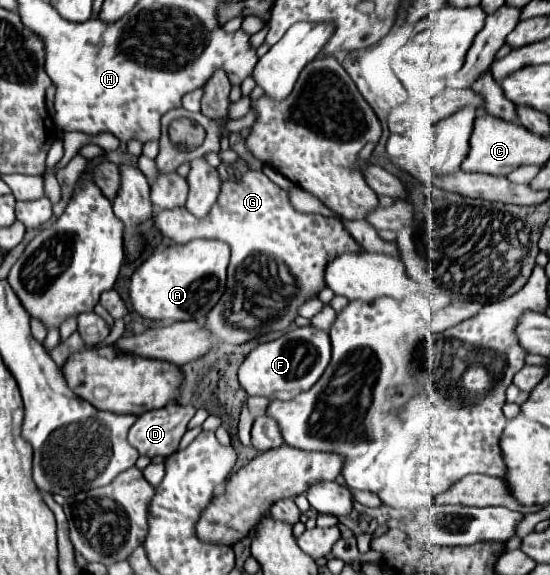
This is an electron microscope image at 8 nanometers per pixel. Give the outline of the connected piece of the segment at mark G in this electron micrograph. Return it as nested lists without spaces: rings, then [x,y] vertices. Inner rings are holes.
[[[248,171],[240,177],[238,183],[224,181],[222,191],[214,207],[204,219],[196,219],[184,207],[172,211],[158,211],[152,217],[152,227],[164,237],[172,239],[178,245],[190,243],[192,239],[218,239],[230,245],[230,265],[228,265],[228,285],[222,299],[206,317],[206,327],[218,341],[226,341],[232,345],[242,345],[262,333],[286,331],[288,325],[298,315],[296,309],[318,295],[324,283],[324,267],[334,255],[342,251],[360,251],[360,245],[344,231],[340,219],[300,213],[292,207],[290,197],[278,185],[274,185],[262,171]]]

